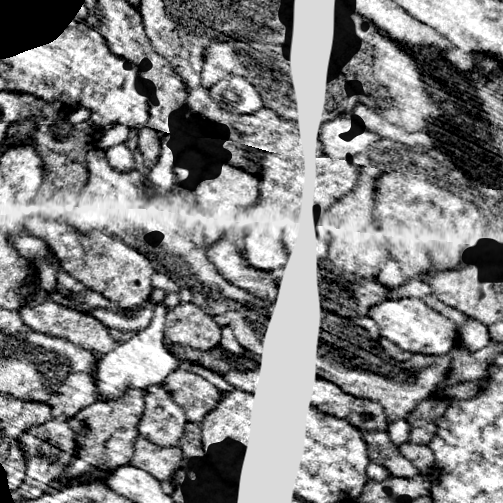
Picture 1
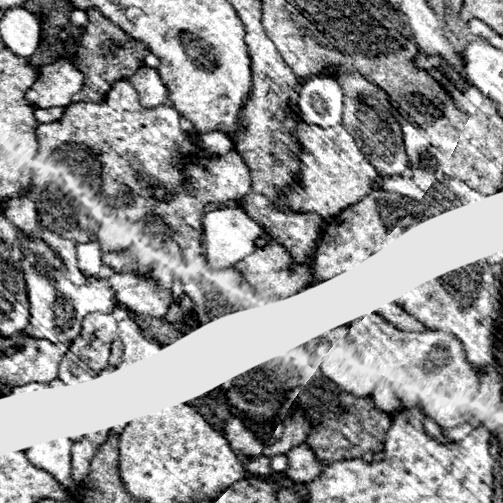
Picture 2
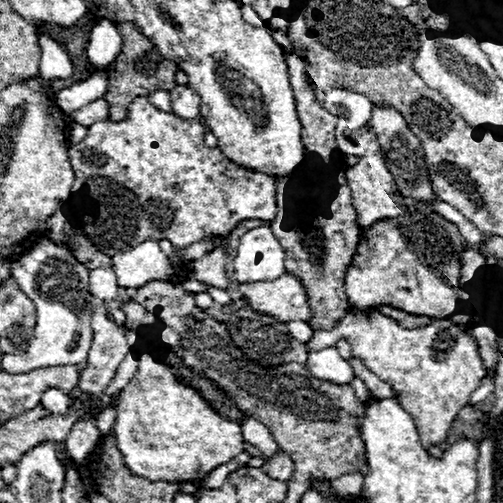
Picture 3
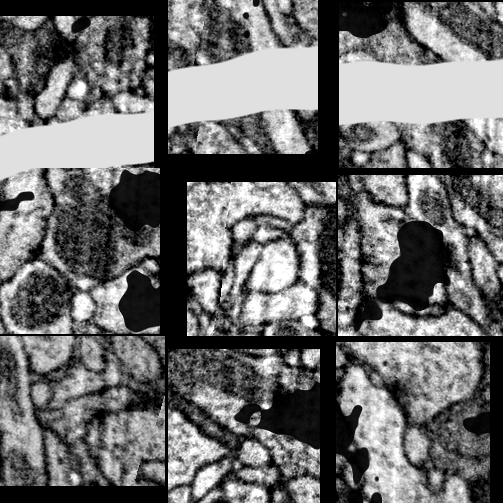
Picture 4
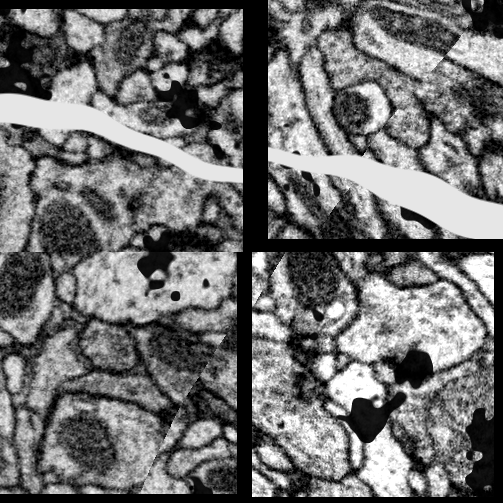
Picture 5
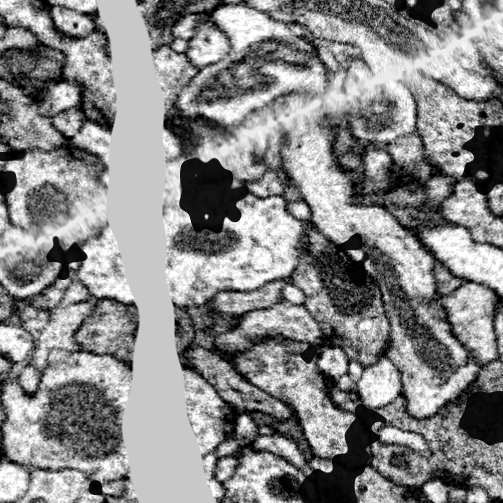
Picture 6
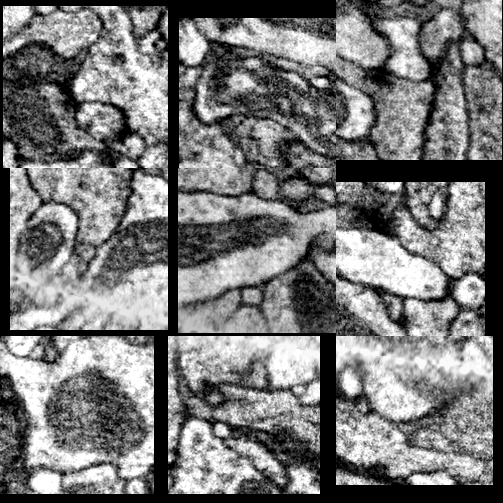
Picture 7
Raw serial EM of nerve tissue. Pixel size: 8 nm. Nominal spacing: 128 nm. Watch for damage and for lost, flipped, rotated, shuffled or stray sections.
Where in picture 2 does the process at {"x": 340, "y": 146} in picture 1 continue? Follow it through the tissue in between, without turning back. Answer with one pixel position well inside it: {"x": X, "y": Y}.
{"x": 402, "y": 185}

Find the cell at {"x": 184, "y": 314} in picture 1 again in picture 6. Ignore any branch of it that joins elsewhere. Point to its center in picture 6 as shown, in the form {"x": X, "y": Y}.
{"x": 115, "y": 329}

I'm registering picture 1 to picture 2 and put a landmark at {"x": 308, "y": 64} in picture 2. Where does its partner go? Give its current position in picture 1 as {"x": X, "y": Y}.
{"x": 206, "y": 62}

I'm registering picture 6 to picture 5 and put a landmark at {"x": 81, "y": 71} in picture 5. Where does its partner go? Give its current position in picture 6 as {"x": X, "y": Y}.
{"x": 68, "y": 69}

